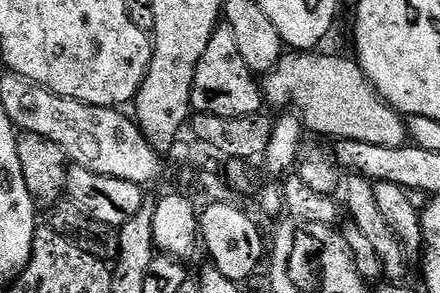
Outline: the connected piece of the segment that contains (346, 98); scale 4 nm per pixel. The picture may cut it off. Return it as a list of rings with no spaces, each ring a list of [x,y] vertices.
[[[296,50],[282,55],[281,61],[264,77],[264,103],[268,107],[270,104],[273,108],[281,108],[277,110],[297,108],[293,110],[310,133],[333,136],[334,141],[354,140],[371,146],[402,148],[407,143],[406,117],[373,89],[356,59],[317,55],[321,54]]]

